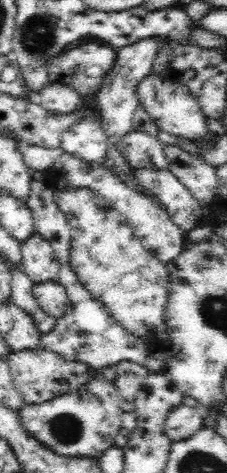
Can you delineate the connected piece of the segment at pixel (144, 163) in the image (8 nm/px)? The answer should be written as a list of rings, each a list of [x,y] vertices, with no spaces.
[[[133,130],[127,133],[119,145],[123,158],[134,168],[167,169],[168,153],[157,135]]]

